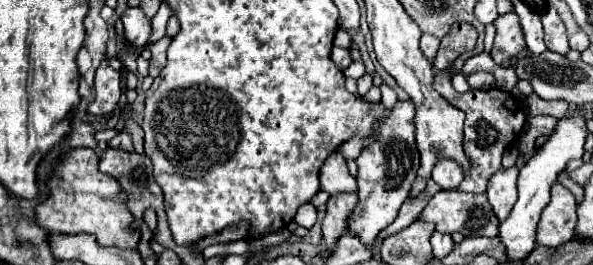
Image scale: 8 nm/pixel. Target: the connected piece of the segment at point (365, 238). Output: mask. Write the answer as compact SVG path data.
M398 101L390 119L378 127L378 139L374 145L362 149L356 159L358 165L358 205L352 219L352 231L362 239L364 245L372 245L376 235L388 227L404 199L410 195L410 187L420 167L420 153L414 143L414 115L416 107L412 101Z

